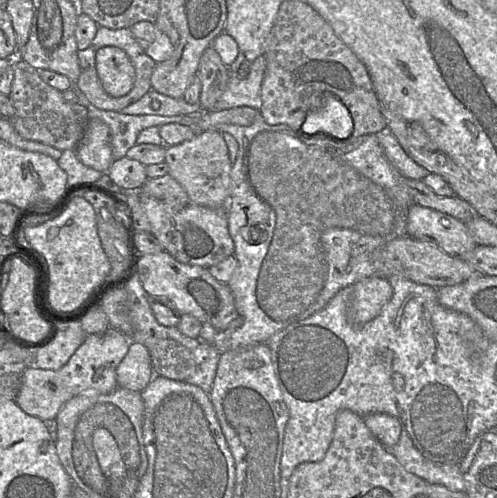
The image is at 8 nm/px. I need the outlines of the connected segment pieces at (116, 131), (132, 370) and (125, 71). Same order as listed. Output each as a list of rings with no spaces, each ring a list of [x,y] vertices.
[[[74,83],[72,88],[78,97],[78,103],[87,108],[89,119],[99,118],[111,131],[111,148],[113,160],[126,156],[127,151],[135,146],[139,133],[152,126],[162,126],[168,116],[127,115],[121,112],[101,110],[92,105],[84,93]]]
[[[131,343],[126,356],[116,368],[117,388],[141,393],[154,376],[147,347]]]
[[[116,46],[96,51],[96,70],[104,90],[112,97],[128,94],[135,82],[135,68],[127,53]]]

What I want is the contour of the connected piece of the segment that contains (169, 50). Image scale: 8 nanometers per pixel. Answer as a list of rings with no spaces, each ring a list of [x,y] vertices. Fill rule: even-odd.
[[[139,21],[130,29],[145,52],[156,63],[166,61],[172,56],[174,47],[169,37],[155,23]]]

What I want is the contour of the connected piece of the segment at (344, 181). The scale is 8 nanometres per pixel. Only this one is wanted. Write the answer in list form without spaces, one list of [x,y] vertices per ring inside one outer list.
[[[258,114],[249,126],[224,124],[218,131],[231,134],[239,147],[230,172],[232,202],[230,211],[227,213],[228,231],[234,242],[234,256],[238,261],[238,266],[227,285],[233,294],[236,312],[244,319],[242,326],[231,333],[219,333],[218,342],[213,345],[221,354],[228,350],[266,343],[278,331],[321,310],[340,290],[375,275],[375,268],[371,261],[372,253],[386,243],[406,236],[408,210],[413,202],[407,191],[407,178],[402,176],[389,162],[376,134],[357,138],[350,136],[346,140],[338,140],[322,134],[299,134],[284,124],[267,124],[261,114]]]

